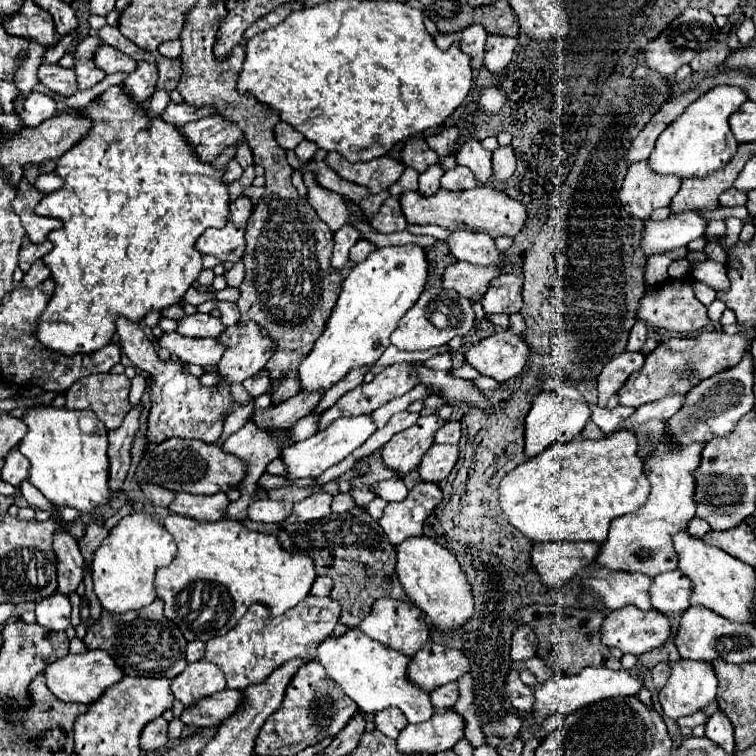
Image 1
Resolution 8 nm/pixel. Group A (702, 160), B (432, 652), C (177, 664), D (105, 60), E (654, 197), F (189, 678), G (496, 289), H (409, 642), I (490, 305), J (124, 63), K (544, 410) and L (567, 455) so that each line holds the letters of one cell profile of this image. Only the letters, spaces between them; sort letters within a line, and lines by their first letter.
A
B
C
D J
E
F
G I
H
K
L

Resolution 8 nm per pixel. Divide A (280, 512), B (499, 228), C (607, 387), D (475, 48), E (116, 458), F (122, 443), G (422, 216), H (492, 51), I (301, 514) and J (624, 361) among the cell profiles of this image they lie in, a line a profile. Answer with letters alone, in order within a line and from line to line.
A
B G
C J
D
E F
H
I

